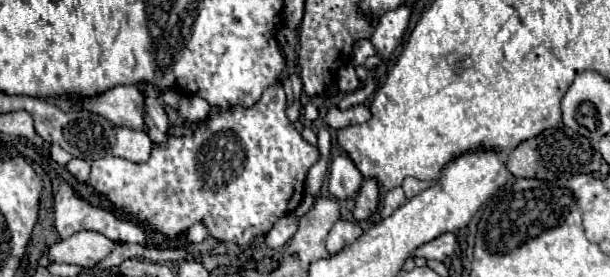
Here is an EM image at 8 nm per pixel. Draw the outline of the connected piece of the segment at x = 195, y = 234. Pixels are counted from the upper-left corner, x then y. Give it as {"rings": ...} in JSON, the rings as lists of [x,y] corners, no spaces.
{"rings":[[[196,223],[194,227],[190,227],[190,231],[186,233],[186,243],[188,245],[196,245],[196,243],[202,243],[204,239],[208,237],[208,231],[202,223]]]}

